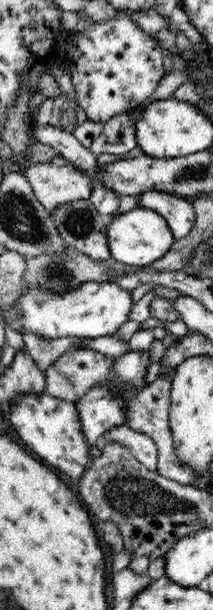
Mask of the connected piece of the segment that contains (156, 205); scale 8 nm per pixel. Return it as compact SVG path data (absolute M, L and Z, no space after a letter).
M149 190L139 198L138 207L149 208L163 216L176 240L186 238L191 228L195 227L196 213L190 200L155 190Z

